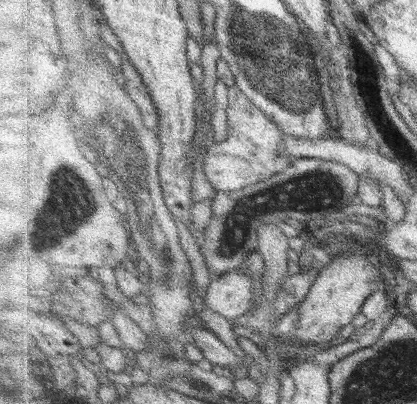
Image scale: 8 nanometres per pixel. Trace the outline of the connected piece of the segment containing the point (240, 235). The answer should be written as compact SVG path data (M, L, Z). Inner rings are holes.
M293 158L290 169L268 181L234 192L218 192L214 199L214 218L201 234L201 246L210 273L222 276L242 269L249 257L259 249L261 225L282 225L289 219L310 225L330 213L348 209L359 202L360 182L361 175L343 163L318 158Z

